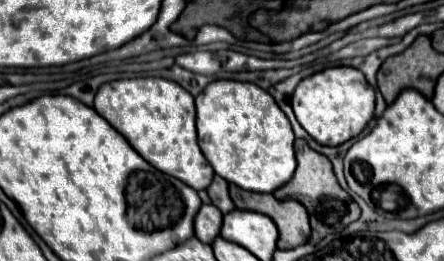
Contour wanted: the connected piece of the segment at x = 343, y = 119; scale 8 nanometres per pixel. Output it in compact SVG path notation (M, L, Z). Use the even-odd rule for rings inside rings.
M330 67L320 73L314 73L302 79L302 83L298 83L292 95L292 109L298 123L314 141L330 147L342 145L360 135L360 131L374 117L374 107L376 91L366 81L362 71L354 67Z

